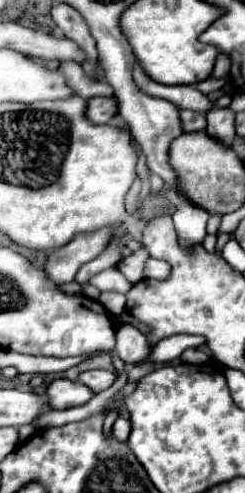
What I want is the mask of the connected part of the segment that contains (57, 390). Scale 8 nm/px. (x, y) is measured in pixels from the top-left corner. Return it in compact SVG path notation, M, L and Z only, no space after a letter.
M55 380L47 388L49 404L55 410L67 410L73 406L83 406L93 396L95 396L95 392L91 392L91 388L87 388L79 382L71 382L71 380Z

